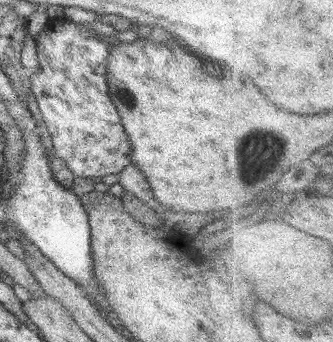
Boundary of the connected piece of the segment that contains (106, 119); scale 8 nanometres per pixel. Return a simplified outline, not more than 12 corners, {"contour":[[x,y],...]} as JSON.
{"contour":[[58,17],[31,91],[53,155],[98,180],[131,163],[112,45]]}

